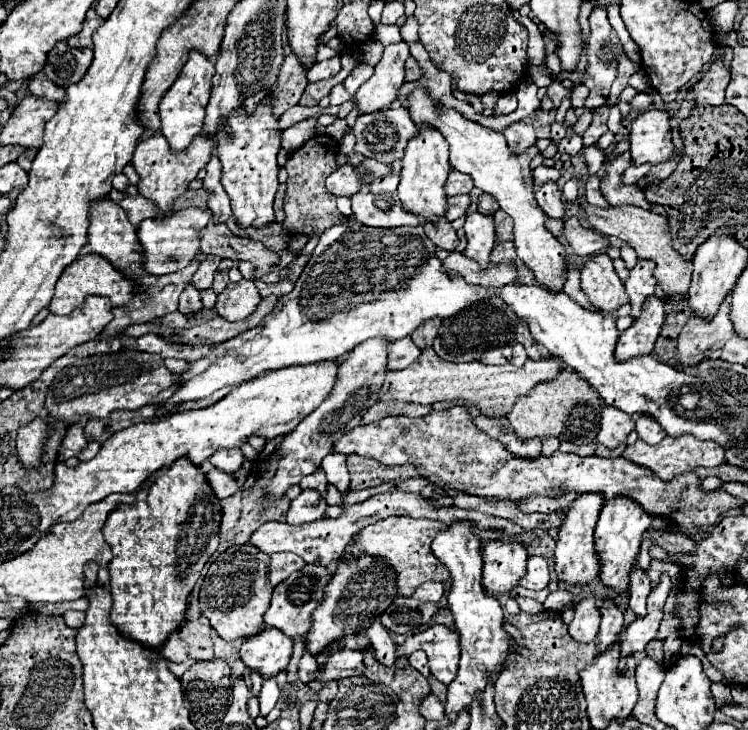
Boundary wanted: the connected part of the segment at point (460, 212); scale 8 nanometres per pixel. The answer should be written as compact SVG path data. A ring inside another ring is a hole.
M463 194L463 196L449 196L449 198L447 198L445 218L447 218L449 222L453 222L455 218L465 216L467 206L469 206L469 194Z

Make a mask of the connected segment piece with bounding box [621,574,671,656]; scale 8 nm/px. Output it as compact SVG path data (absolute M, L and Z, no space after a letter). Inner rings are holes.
M663 574L659 578L659 584L651 590L649 600L647 600L647 616L637 618L631 622L623 634L621 642L621 654L629 656L633 652L641 652L649 640L657 636L661 618L663 618L663 604L671 592L671 578Z

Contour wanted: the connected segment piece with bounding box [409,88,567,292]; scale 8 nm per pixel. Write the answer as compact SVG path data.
M417 88L409 94L409 114L415 124L433 124L449 142L451 150L451 166L459 172L465 172L473 178L475 186L487 194L491 194L501 210L505 210L513 222L513 234L515 234L515 248L517 256L533 270L537 284L559 292L563 290L565 282L565 246L545 228L545 214L539 208L533 192L533 178L531 178L531 168L529 162L539 154L537 146L527 148L521 156L509 152L505 136L501 132L493 132L477 122L465 120L459 112L455 110L445 110L443 114L437 114L433 100L429 98L427 90Z

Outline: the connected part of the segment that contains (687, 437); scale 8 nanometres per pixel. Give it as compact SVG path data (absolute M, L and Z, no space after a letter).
M681 434L677 438L671 438L671 436L665 436L659 444L651 446L647 442L643 442L641 438L633 444L633 446L627 446L623 456L639 466L647 466L651 468L661 480L671 480L673 476L677 474L683 474L687 468L689 470L695 470L697 466L705 466L705 468L713 468L713 466L719 466L725 462L725 448L721 448L717 442L713 440L697 440L693 434Z

